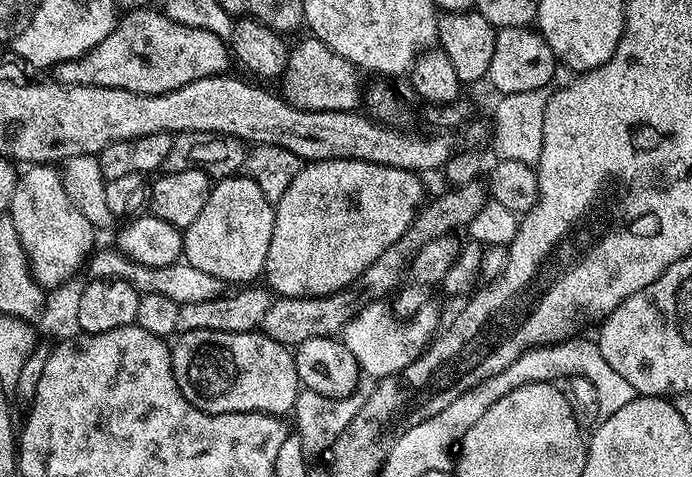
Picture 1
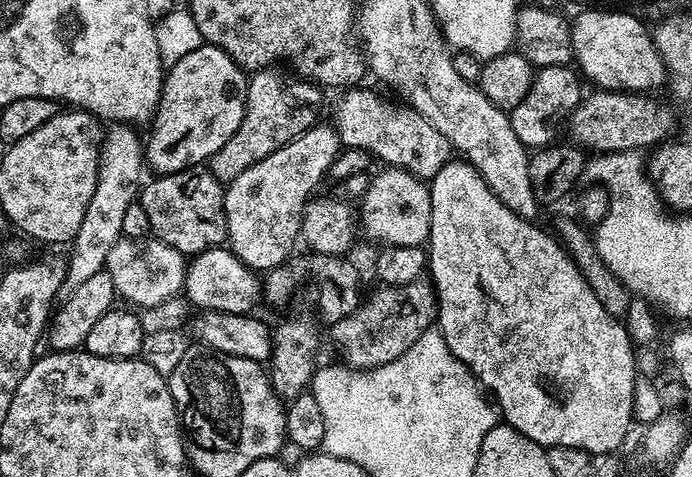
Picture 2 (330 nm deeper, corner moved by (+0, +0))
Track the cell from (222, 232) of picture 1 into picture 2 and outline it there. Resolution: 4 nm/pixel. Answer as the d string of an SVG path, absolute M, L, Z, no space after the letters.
M313 124L301 136L274 150L274 154L262 158L262 162L254 162L250 170L242 170L238 178L227 181L224 190L228 227L226 244L243 264L257 274L278 268L289 259L288 251L300 236L304 205L317 191L316 183L327 174L336 155L342 152L335 127L325 124Z

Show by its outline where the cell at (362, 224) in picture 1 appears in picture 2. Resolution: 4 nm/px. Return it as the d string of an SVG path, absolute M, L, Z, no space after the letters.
M391 166L369 179L368 189L358 201L358 220L368 227L372 240L381 240L381 245L420 246L430 235L432 225L432 189L420 177L401 168Z

